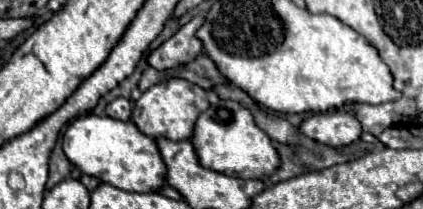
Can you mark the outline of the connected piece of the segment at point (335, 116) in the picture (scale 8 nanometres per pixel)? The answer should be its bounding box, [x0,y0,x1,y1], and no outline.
[299,110,361,148]

